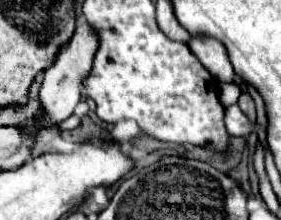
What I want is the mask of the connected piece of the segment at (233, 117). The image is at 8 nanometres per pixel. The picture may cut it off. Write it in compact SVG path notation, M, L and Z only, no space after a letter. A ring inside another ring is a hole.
M229 105L225 109L225 125L229 135L233 137L245 137L255 131L255 125L245 117L245 113L239 109L239 105Z

